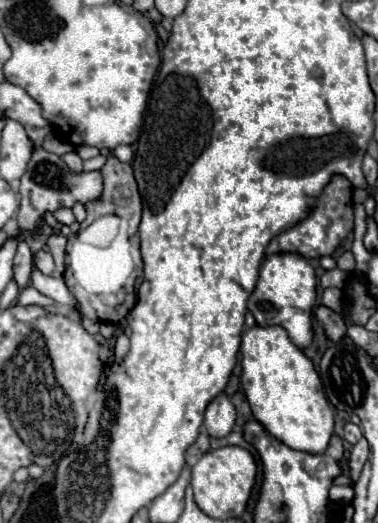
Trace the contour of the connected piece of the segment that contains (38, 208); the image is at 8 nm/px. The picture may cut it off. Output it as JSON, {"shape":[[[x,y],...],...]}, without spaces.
{"shape":[[[37,146],[33,150],[33,156],[27,164],[27,172],[21,176],[21,208],[17,212],[17,226],[23,234],[33,232],[39,222],[43,220],[45,212],[55,212],[59,208],[73,208],[75,202],[91,202],[91,200],[99,200],[101,192],[103,192],[103,176],[101,170],[93,170],[93,172],[73,172],[57,154],[51,154],[47,150],[43,150],[41,146]]]}

